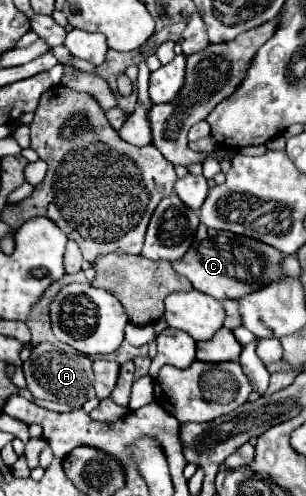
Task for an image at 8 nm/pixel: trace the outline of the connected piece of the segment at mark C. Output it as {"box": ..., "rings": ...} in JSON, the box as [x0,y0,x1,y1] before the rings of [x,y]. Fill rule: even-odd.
{"box":[172,225,282,301],"rings":[[[198,225],[196,239],[192,247],[184,253],[184,259],[172,263],[172,267],[190,279],[196,291],[208,293],[210,297],[224,301],[224,299],[240,299],[250,291],[258,291],[260,287],[272,283],[276,277],[282,275],[278,263],[282,253],[274,247],[268,247],[256,239],[234,235],[228,231],[218,231]]]}

